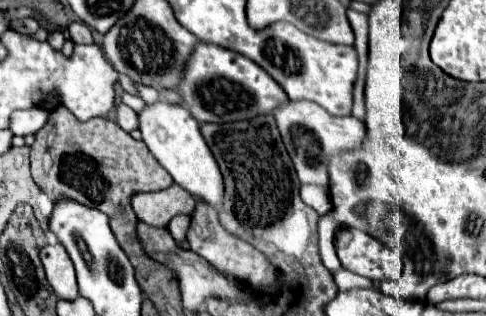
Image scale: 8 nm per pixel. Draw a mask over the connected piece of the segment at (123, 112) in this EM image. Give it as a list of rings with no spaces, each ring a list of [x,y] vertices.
[[[119,104],[119,106],[117,106],[117,124],[119,124],[123,130],[127,130],[127,132],[137,130],[137,128],[139,128],[139,116],[137,116],[137,112],[131,110],[129,106]]]

